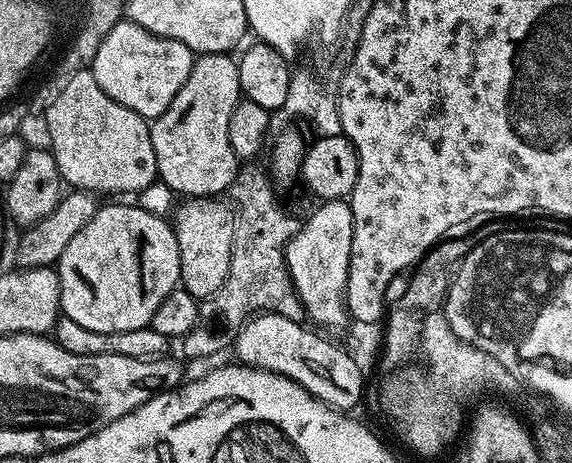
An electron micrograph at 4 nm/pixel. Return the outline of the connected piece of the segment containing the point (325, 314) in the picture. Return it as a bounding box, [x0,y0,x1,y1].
[285,200,353,327]

